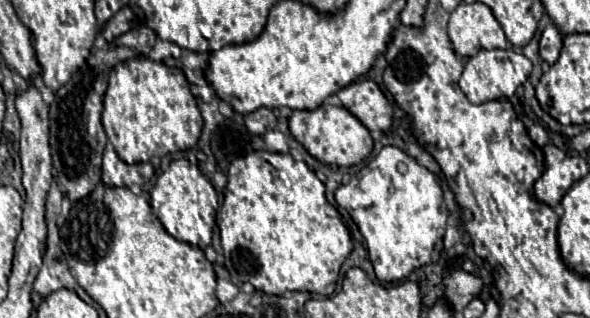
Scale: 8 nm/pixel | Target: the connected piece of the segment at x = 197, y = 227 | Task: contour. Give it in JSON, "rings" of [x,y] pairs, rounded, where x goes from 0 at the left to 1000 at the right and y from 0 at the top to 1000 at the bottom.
{"rings":[[[315,497],[295,503],[288,528],[268,553],[254,604],[254,648],[261,679],[281,717],[281,730],[298,755],[329,767],[342,786],[356,767],[363,686],[369,660],[369,616],[356,566],[336,535],[336,522],[325,522]]]}

